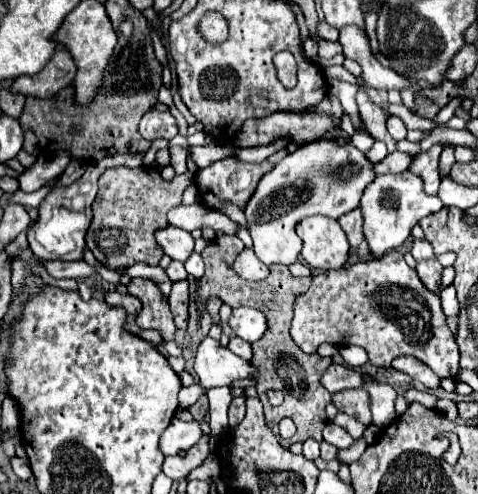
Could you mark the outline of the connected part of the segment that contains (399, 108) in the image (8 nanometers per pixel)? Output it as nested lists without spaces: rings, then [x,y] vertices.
[[[389,105],[387,113],[400,117],[408,130],[432,131],[438,126],[433,119],[421,118],[409,111],[404,105]]]

